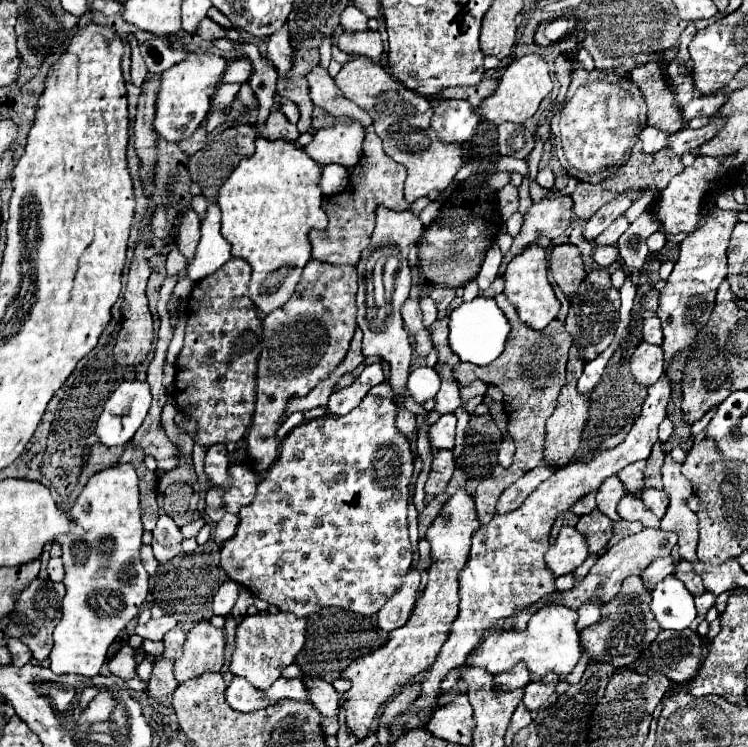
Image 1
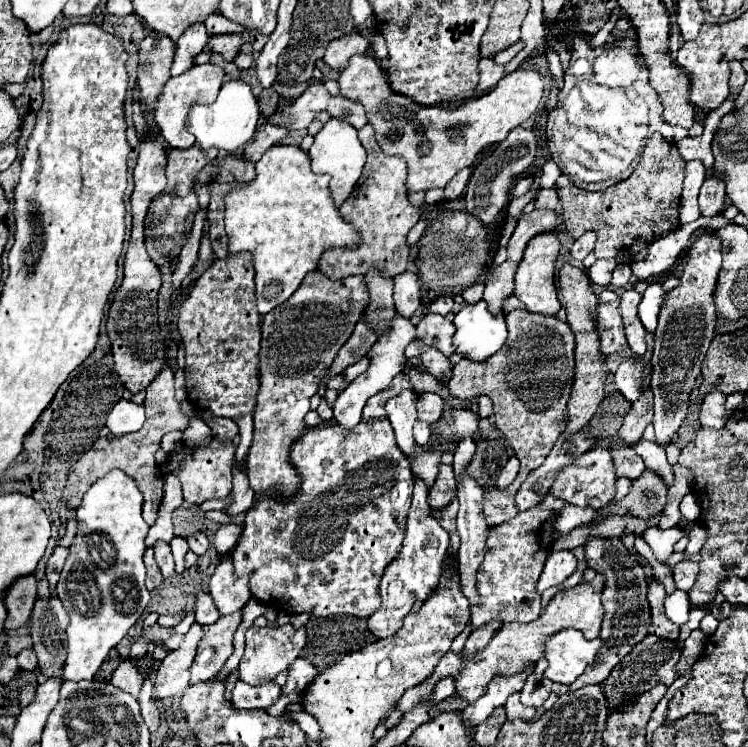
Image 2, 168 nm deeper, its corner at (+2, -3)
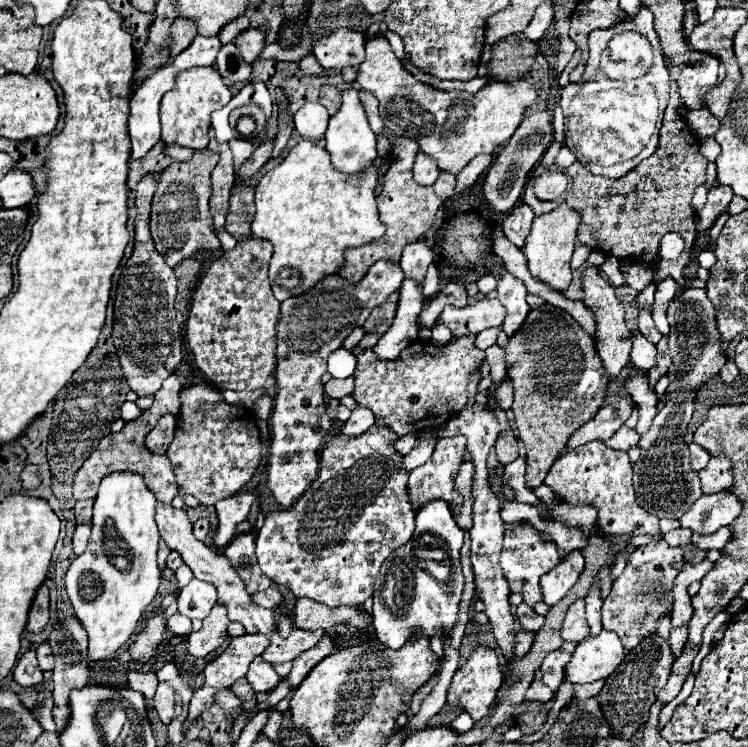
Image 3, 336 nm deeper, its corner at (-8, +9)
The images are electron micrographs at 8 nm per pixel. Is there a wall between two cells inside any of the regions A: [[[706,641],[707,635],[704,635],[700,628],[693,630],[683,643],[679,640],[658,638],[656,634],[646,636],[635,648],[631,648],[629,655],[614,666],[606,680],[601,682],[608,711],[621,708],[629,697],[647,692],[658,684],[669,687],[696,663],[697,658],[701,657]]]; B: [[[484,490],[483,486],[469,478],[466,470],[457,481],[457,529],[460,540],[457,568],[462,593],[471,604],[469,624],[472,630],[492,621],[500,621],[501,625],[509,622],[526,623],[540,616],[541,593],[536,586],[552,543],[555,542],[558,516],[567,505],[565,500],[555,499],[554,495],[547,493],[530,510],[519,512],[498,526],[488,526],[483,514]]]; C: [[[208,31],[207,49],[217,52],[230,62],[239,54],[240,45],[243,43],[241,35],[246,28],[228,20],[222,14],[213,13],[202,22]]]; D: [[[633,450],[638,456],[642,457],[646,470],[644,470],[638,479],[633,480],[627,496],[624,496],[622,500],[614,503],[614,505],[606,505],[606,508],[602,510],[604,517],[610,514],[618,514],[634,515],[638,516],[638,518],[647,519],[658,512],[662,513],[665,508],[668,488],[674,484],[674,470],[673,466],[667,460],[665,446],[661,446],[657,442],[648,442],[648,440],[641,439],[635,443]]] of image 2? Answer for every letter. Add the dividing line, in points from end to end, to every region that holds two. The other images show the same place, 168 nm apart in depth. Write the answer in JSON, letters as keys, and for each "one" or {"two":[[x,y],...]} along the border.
{"A":{"two":[[683,643],[683,652],[676,665],[676,671],[679,675]]},"B":{"two":[[491,526],[484,542],[482,561],[474,579],[478,600],[471,605]]},"C":{"two":[[239,34],[222,33],[209,35]]},"D":{"two":[[646,469],[655,473],[668,487]]}}

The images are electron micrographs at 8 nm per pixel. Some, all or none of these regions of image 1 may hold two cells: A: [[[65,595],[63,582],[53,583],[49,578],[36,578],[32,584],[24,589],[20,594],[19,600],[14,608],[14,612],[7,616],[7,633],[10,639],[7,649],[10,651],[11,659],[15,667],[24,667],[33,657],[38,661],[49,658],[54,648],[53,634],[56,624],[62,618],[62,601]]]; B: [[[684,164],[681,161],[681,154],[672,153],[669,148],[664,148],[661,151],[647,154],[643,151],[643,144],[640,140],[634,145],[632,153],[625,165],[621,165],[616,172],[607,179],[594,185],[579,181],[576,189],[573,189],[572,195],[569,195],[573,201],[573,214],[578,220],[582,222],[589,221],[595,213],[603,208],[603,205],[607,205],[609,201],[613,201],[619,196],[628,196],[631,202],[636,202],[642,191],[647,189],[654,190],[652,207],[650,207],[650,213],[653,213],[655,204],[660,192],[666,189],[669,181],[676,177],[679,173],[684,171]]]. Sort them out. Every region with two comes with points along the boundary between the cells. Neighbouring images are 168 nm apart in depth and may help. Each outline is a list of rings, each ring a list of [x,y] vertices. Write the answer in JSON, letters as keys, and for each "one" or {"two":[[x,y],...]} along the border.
{"A":{"two":[[10,638],[14,637],[21,640],[33,656]]},"B":"one"}

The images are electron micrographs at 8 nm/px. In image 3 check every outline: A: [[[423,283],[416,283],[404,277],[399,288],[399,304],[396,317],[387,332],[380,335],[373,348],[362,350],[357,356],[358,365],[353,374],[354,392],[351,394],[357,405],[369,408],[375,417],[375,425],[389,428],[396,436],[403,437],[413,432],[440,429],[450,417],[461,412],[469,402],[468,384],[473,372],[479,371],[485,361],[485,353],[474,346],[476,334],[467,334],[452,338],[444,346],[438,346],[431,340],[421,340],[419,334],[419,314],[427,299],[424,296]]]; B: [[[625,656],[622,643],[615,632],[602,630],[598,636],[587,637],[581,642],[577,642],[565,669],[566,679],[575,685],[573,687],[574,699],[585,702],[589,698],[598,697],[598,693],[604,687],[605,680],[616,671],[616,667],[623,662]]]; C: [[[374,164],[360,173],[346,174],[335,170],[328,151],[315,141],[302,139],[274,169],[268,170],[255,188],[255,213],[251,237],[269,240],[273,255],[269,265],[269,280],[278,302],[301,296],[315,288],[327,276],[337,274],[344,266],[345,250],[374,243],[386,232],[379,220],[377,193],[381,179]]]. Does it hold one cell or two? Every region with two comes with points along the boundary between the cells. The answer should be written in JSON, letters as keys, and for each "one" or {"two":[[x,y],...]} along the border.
{"A":{"two":[[418,338],[414,339],[394,359],[378,357],[373,348]]},"B":{"two":[[604,681],[597,679],[575,685]]},"C":"one"}

